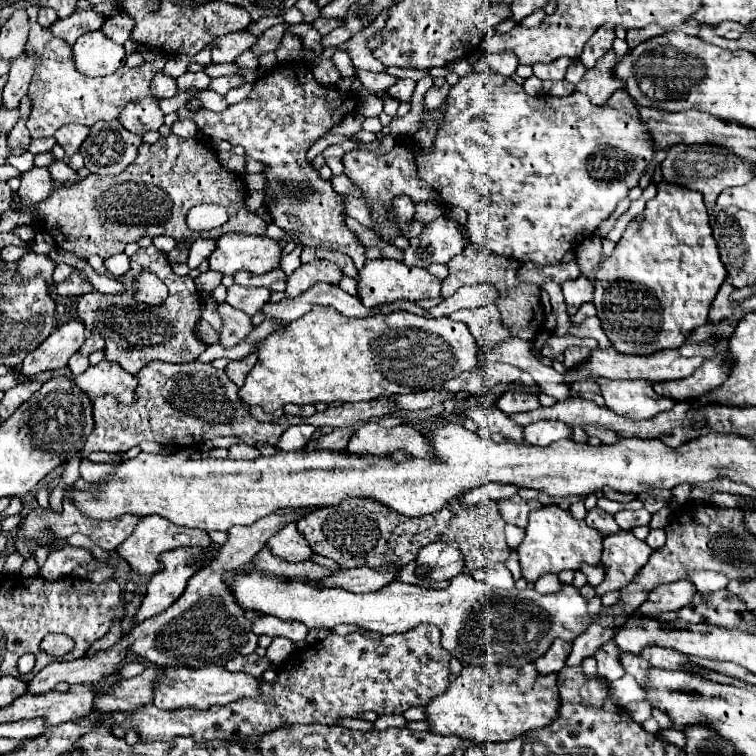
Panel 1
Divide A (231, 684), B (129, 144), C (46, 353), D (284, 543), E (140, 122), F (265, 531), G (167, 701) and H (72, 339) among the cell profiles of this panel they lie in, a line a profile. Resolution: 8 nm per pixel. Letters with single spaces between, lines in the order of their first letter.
A G
B
C H
D
E
F

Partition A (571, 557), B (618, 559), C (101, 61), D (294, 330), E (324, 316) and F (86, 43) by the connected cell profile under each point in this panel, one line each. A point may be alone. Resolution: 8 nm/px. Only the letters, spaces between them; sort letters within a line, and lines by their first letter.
A
B
C F
D E

